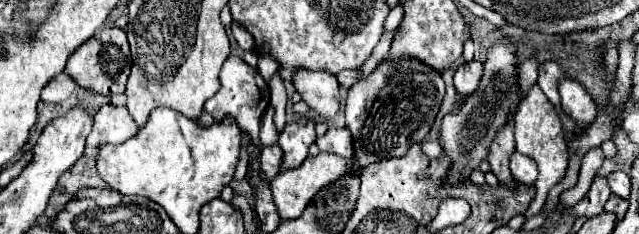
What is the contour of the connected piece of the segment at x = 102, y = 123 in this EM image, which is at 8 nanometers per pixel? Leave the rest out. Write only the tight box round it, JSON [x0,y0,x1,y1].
[87,106,139,154]

